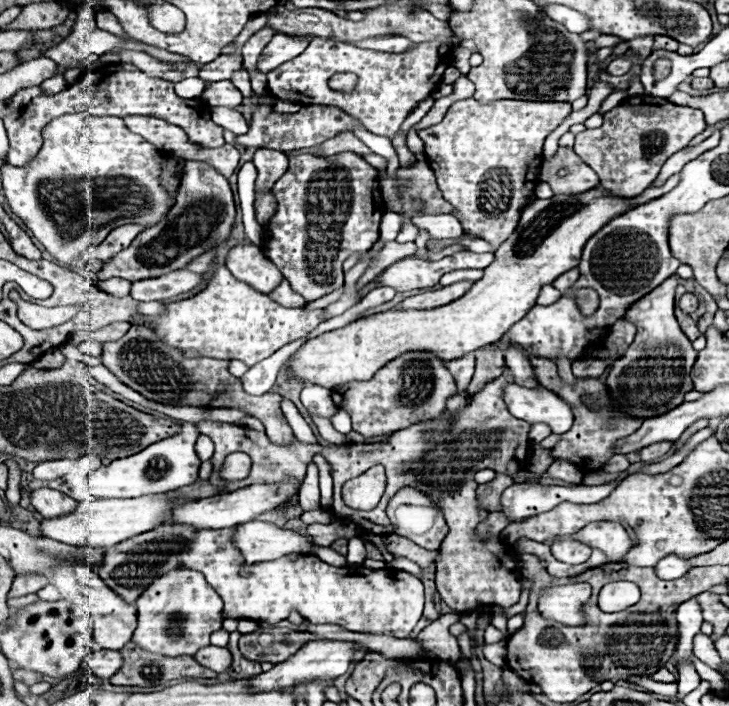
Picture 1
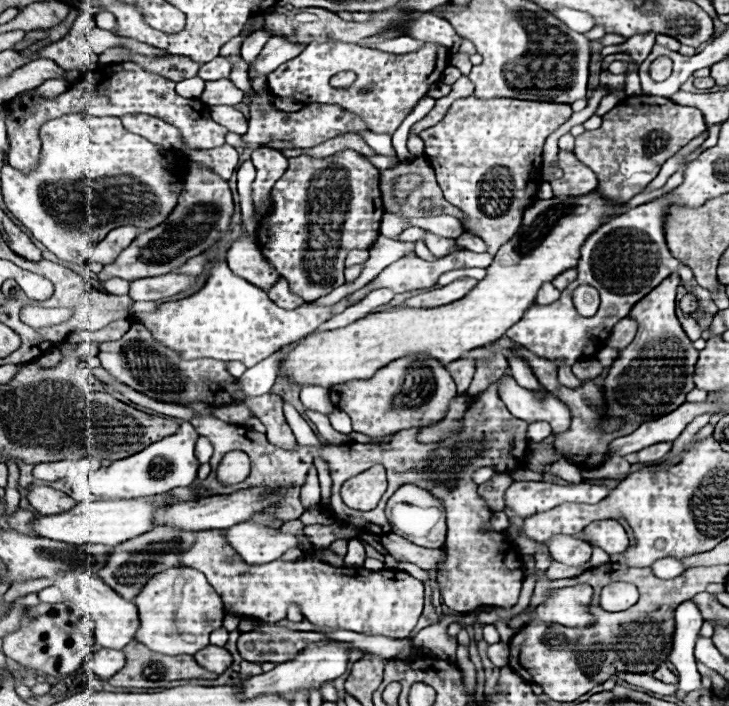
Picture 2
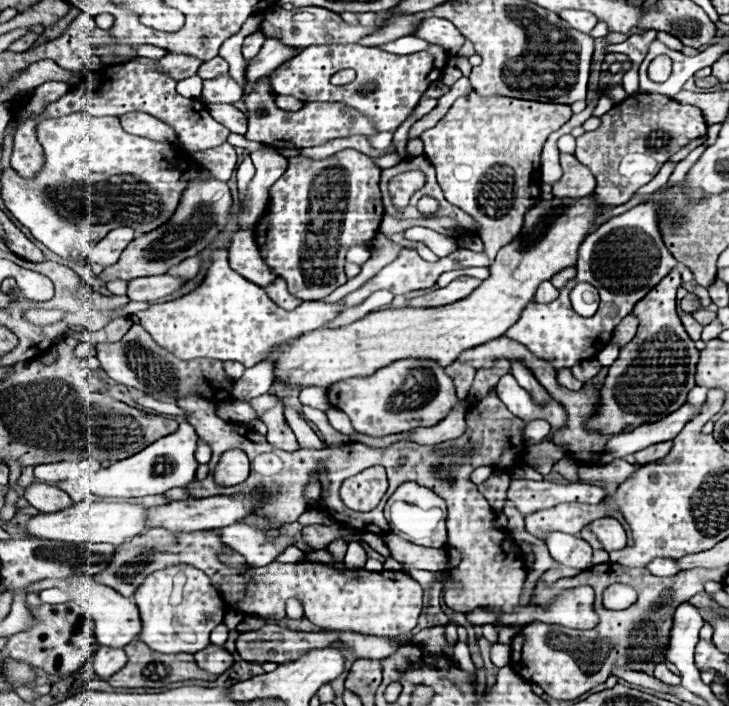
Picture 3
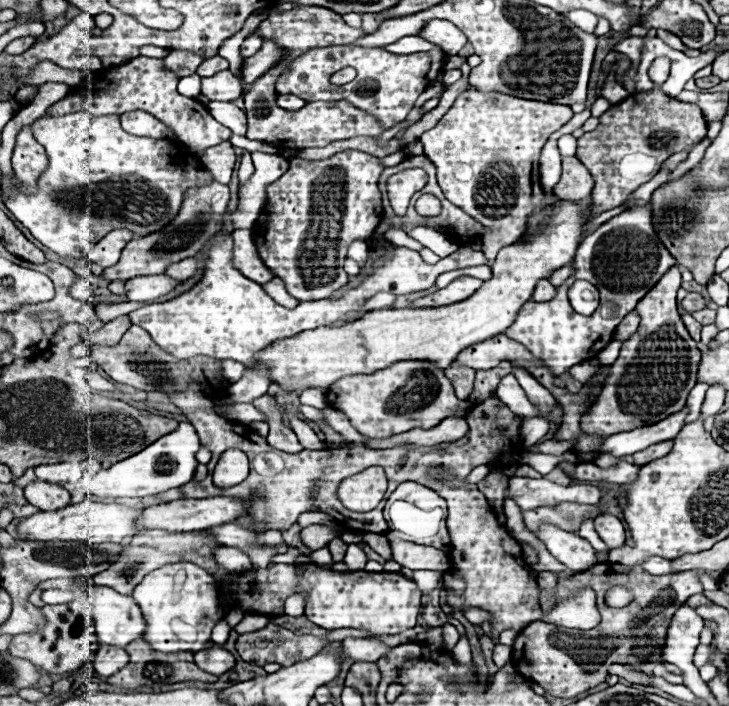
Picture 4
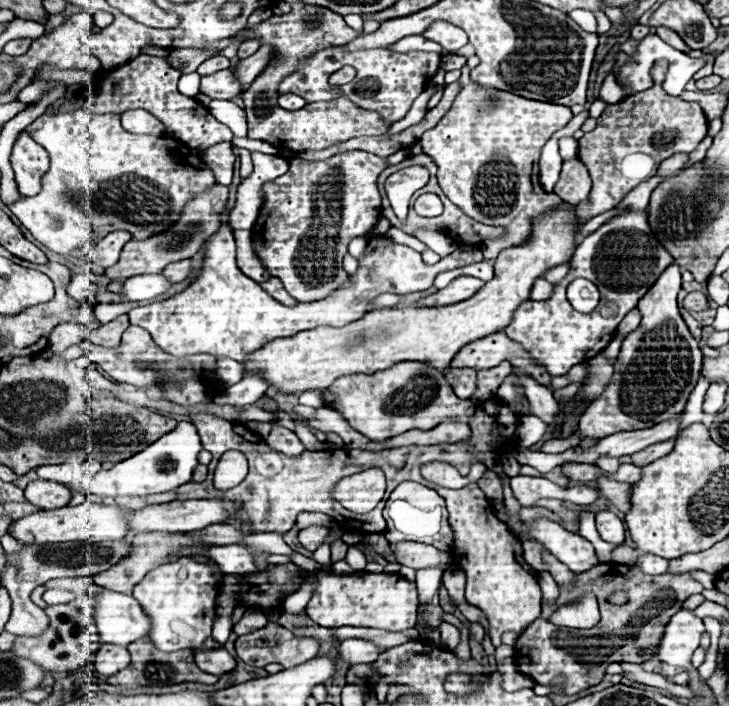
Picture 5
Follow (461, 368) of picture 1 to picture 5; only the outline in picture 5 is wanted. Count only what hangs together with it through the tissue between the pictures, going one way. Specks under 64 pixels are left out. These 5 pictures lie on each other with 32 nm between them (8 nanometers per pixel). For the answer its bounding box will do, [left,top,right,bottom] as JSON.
[446,368,476,400]

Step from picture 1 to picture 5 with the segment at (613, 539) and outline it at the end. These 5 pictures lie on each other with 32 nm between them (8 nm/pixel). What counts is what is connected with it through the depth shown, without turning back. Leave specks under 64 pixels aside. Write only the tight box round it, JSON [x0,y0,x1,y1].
[596,510,624,546]

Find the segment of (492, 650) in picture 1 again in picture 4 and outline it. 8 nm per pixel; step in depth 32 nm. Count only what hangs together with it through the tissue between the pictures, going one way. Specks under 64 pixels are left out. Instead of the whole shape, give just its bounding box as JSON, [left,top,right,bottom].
[494,644,512,668]

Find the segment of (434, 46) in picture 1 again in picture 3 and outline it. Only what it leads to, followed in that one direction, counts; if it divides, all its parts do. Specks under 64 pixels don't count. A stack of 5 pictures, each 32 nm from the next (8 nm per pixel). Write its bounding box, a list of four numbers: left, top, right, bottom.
[272,44,448,132]

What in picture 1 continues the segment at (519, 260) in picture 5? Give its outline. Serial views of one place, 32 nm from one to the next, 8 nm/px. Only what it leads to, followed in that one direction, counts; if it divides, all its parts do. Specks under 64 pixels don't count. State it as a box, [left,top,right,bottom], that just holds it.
[286,148,630,388]

